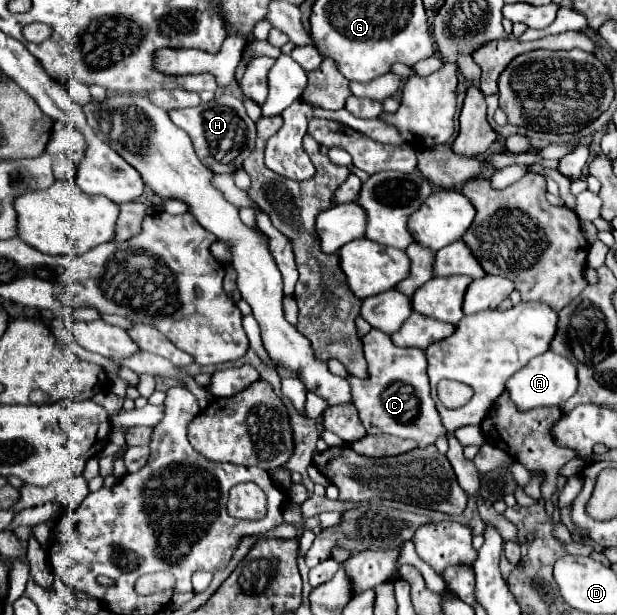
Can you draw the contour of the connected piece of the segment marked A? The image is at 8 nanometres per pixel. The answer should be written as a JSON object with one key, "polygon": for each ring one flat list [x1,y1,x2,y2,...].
{"polygon":[[545,352,541,356,535,356,527,366,523,366,519,372,515,372,507,384,505,392,515,402,517,410,533,410,539,406,563,406,569,396,573,396,577,390,577,374,573,370,573,364,567,358,561,358,559,354]]}

